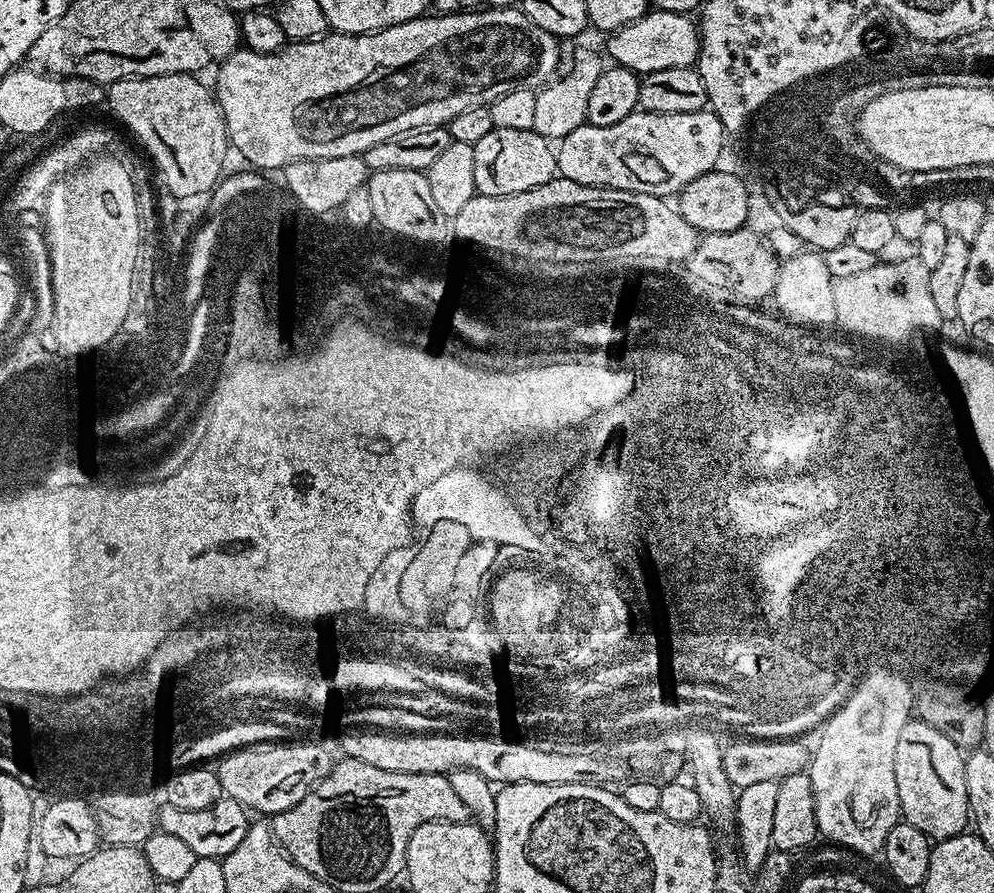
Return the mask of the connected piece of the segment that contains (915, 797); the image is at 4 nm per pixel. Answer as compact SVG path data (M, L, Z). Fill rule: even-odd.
M909 718L898 737L898 750L894 750L894 782L898 782L898 802L903 823L922 830L929 840L954 838L970 824L965 753L942 730L934 730L918 718Z

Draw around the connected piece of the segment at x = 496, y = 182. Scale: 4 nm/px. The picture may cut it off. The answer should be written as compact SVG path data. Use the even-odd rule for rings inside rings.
M492 127L488 134L472 145L472 177L477 193L482 196L509 196L534 190L556 175L556 154L545 137L535 130L502 130Z

